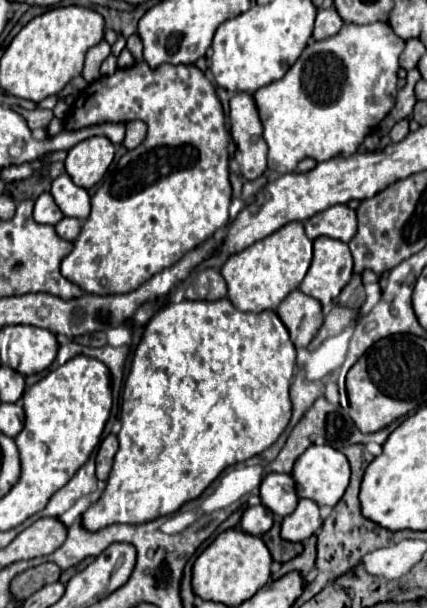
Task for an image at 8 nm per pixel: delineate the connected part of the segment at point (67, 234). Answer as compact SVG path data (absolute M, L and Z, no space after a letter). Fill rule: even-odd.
M63 217L57 225L55 225L59 237L67 239L67 241L75 241L79 231L81 231L81 221L75 217Z

